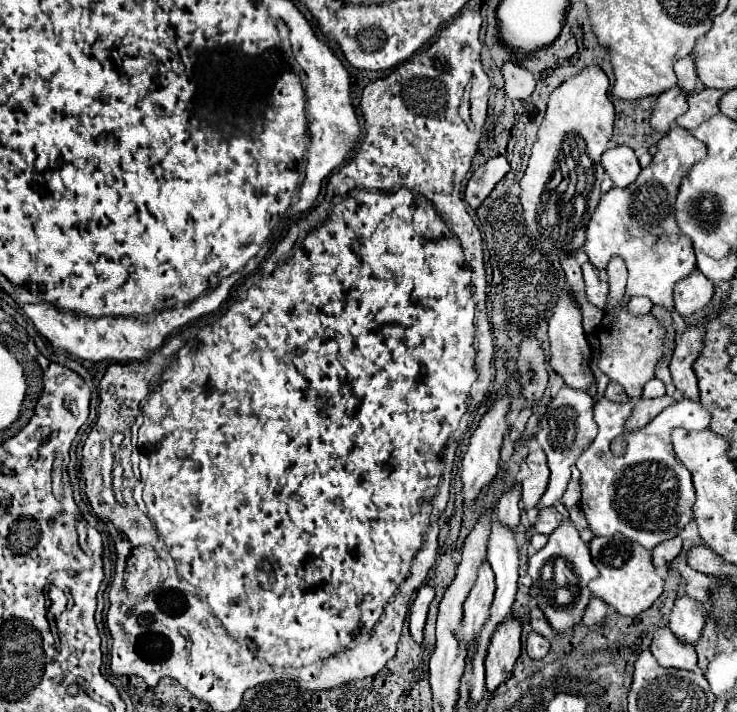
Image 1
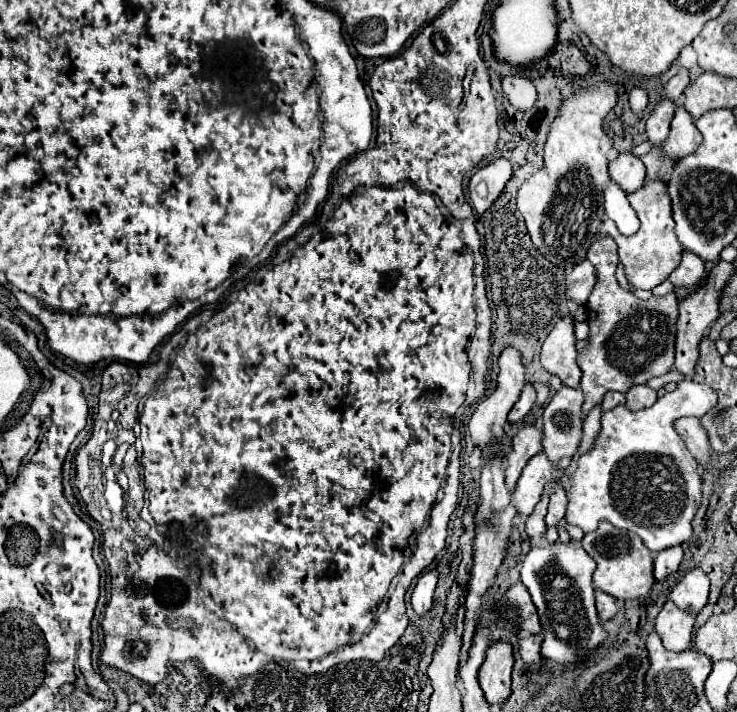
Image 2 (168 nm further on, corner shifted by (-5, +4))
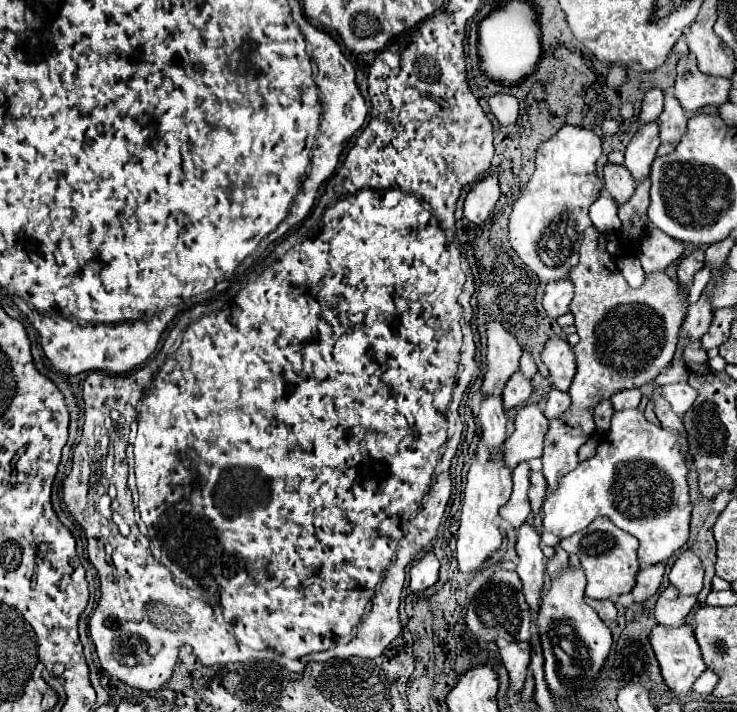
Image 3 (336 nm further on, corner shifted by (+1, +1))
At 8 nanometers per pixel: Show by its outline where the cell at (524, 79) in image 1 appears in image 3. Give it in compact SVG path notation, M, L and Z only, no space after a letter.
M494 94L492 98L488 98L488 106L492 116L498 120L498 124L502 126L510 126L516 122L518 118L518 100L514 96L508 94Z

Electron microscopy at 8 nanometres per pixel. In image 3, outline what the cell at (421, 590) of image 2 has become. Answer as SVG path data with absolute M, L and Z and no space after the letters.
M426 552L418 560L414 560L410 568L410 590L420 592L424 588L430 588L438 582L438 568L440 562L434 556L434 552Z

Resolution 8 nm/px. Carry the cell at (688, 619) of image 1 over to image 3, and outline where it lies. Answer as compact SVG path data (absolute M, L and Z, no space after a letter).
M690 548L684 550L676 558L670 570L670 584L674 584L680 594L690 596L702 590L702 578L704 578L704 568L700 558Z

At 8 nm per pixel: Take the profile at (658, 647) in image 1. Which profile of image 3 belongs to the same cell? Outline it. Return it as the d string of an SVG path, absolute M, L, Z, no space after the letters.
M668 586L656 602L656 620L658 624L664 626L682 626L684 618L688 616L688 612L692 610L692 606L696 604L696 596L682 596L678 594L678 590L674 590L674 586Z

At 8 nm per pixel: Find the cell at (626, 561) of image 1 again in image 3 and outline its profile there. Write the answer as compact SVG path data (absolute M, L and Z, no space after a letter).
M596 518L590 526L586 526L586 530L560 540L560 546L568 554L578 554L588 580L586 596L594 600L608 600L608 598L614 600L620 594L626 594L634 588L638 572L638 558L636 558L638 540L632 534L616 528L608 518Z

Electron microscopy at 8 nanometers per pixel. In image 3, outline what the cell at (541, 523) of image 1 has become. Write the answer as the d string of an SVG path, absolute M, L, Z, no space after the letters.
M530 472L530 502L532 502L532 512L538 514L542 510L546 496L546 480L540 472Z

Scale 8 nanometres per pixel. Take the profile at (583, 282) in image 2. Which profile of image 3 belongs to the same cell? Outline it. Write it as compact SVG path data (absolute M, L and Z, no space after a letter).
M568 278L548 282L546 288L544 288L544 296L542 296L544 312L550 318L558 318L558 316L566 314L572 296L574 296L574 286L572 286L572 282Z

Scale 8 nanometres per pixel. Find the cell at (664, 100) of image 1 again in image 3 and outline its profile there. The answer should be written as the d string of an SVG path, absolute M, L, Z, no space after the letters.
M656 122L644 124L638 134L630 140L630 144L624 150L624 166L634 176L636 184L646 180L650 174L650 164L656 158L656 148L660 144L658 138L658 126Z

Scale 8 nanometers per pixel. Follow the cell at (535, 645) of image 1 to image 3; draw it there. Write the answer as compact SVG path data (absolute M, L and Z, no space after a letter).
M514 642L508 644L506 648L498 650L498 656L504 664L504 668L508 670L508 678L510 678L510 686L508 686L508 696L518 694L522 690L522 682L526 678L526 668L530 664L530 646L528 642Z

